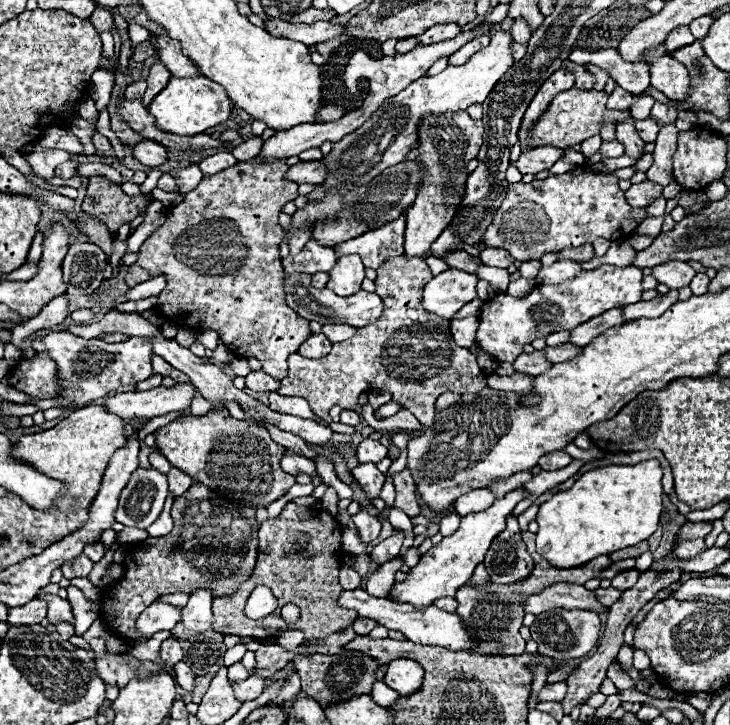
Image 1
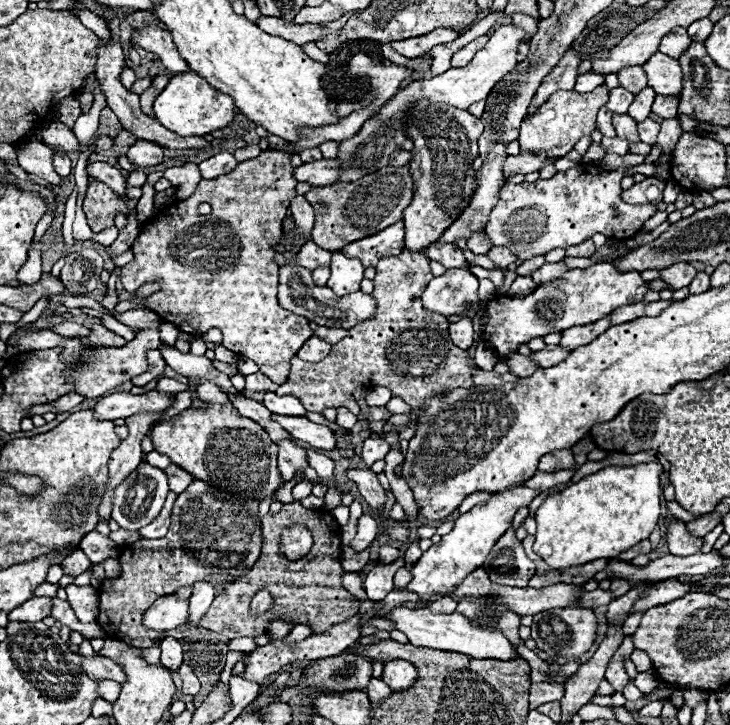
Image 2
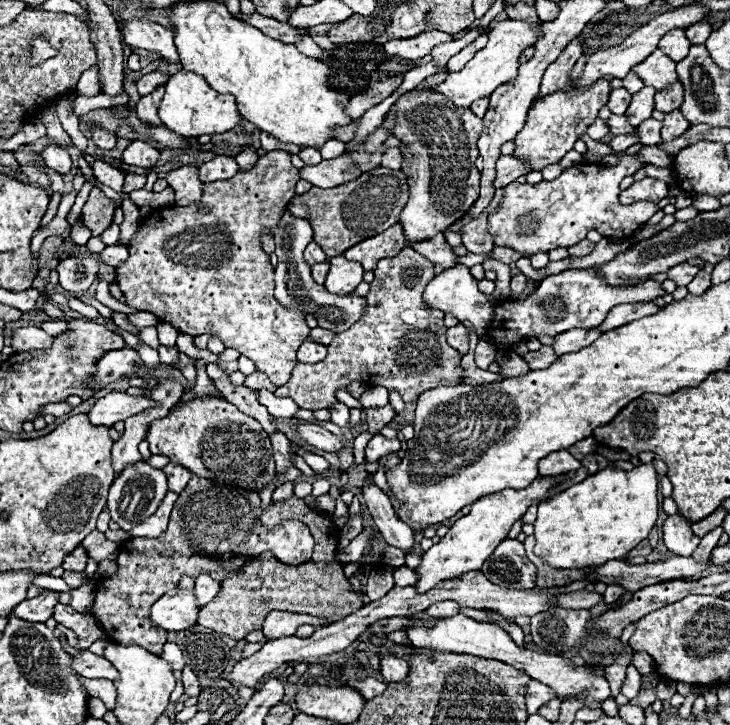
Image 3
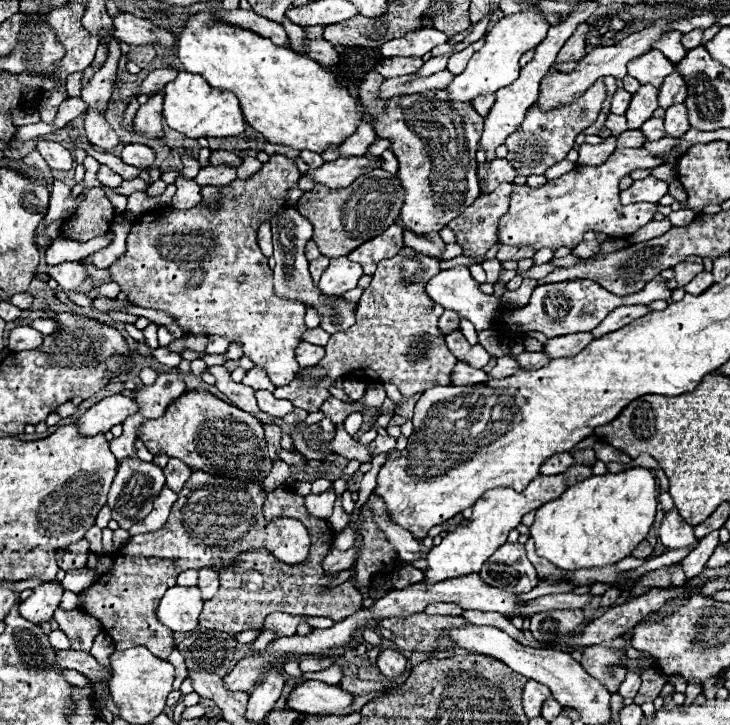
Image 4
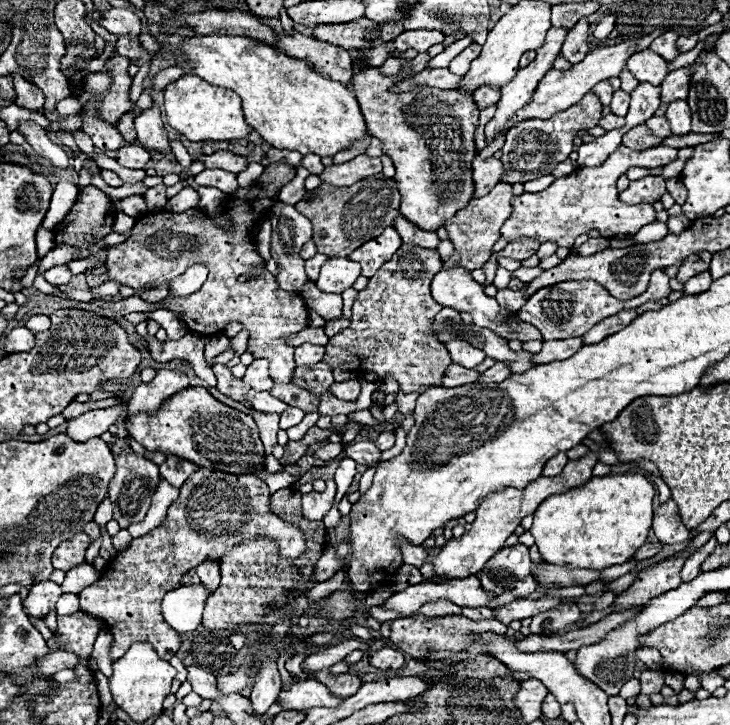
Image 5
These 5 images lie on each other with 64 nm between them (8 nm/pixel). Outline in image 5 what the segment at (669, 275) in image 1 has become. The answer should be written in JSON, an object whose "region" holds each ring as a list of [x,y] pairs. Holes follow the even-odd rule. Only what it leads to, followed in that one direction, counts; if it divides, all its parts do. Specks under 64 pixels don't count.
{"region":[[[698,260],[698,262],[684,262],[684,264],[680,266],[680,272],[678,272],[676,278],[684,284],[684,282],[688,282],[688,278],[692,278],[692,276],[704,272],[704,270],[708,270],[708,264],[702,262],[702,260]]]}

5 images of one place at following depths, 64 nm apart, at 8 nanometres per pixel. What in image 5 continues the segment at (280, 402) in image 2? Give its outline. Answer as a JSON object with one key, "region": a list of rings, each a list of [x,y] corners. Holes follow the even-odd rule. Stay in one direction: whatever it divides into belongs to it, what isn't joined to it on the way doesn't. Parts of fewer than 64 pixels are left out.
{"region":[[[248,390],[248,400],[252,402],[254,410],[260,410],[260,412],[276,412],[276,414],[282,414],[288,408],[284,402],[272,398],[268,392]]]}

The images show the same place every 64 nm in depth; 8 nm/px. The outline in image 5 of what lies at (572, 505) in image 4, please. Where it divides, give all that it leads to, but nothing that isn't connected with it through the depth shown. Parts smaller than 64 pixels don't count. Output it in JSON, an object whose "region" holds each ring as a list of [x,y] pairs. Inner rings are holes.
{"region":[[[620,474],[620,476],[594,476],[582,488],[572,488],[566,494],[546,498],[534,512],[534,524],[530,528],[540,556],[548,564],[566,568],[604,570],[616,564],[624,564],[634,558],[636,550],[646,542],[652,524],[652,498],[654,486],[644,474]]]}

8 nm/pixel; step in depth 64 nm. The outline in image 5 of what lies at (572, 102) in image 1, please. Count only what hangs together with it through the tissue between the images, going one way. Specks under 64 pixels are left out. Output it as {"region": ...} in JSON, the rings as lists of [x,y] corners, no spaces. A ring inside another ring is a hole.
{"region":[[[588,92],[576,106],[570,106],[568,110],[564,110],[548,120],[534,118],[534,120],[526,120],[526,122],[520,122],[518,126],[510,128],[506,132],[506,144],[502,146],[502,156],[500,156],[500,162],[504,166],[504,174],[502,174],[500,182],[524,184],[528,180],[536,180],[536,178],[552,174],[556,164],[564,162],[570,156],[574,136],[580,130],[594,128],[600,120],[600,112],[602,112],[602,104],[600,104],[598,96]]]}

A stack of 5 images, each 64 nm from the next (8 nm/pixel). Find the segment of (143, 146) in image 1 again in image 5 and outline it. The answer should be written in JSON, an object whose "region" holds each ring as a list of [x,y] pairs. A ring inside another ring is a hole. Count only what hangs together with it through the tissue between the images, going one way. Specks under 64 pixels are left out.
{"region":[[[126,144],[118,150],[116,156],[118,164],[122,164],[124,168],[132,168],[132,170],[144,170],[146,164],[150,162],[150,152],[144,150],[142,146],[136,144]]]}

